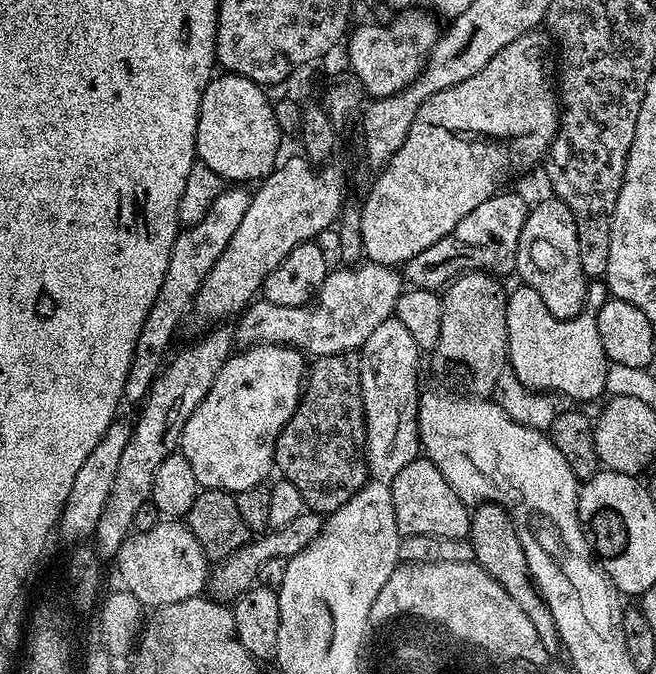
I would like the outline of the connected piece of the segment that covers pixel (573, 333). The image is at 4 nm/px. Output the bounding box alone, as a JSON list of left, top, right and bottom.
[506,278,610,400]

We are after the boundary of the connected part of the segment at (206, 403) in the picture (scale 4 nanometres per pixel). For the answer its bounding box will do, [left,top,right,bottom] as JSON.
[178,344,306,494]

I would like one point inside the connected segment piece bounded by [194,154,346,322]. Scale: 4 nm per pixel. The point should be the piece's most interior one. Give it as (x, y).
(290, 206)

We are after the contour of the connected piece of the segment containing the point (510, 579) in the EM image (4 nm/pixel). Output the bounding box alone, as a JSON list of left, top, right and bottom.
[467,503,562,654]

